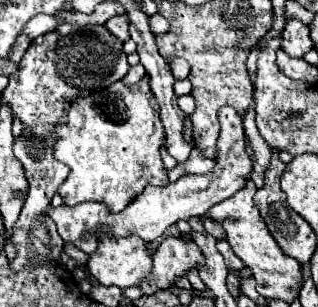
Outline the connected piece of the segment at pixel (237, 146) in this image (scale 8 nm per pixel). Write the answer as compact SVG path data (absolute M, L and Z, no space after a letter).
M222 108L218 112L220 120L220 138L218 138L218 164L210 174L186 174L178 178L176 182L168 186L146 186L140 196L134 198L130 206L126 206L118 214L110 214L108 208L102 202L82 202L76 206L48 206L46 214L56 222L58 234L62 236L64 242L76 242L80 238L86 238L86 234L92 234L94 238L98 236L108 236L108 238L120 238L120 236L132 236L138 234L142 240L152 242L164 234L164 230L178 220L188 220L192 216L204 216L214 204L234 196L238 188L246 182L248 174L252 172L252 162L246 156L244 150L244 128L242 128L242 118L234 108Z

